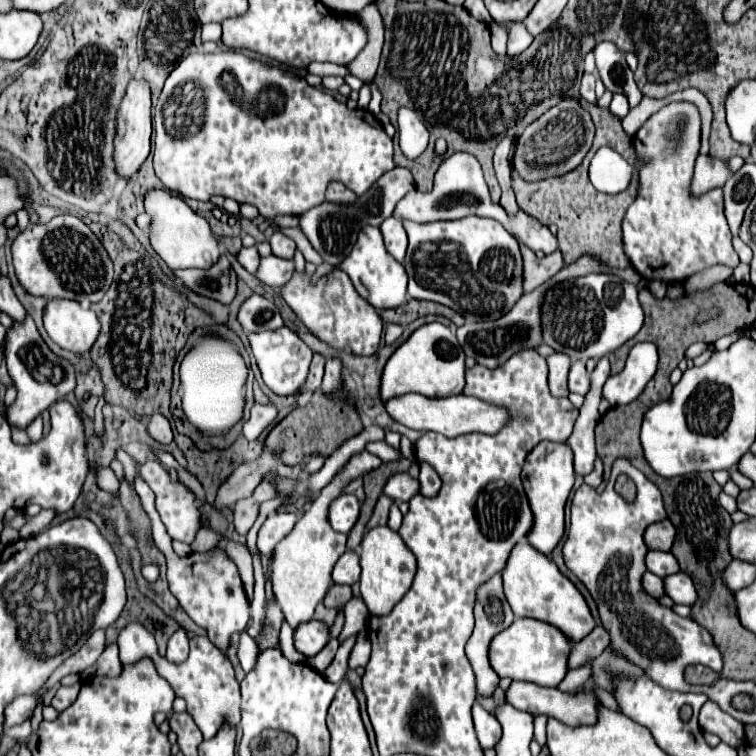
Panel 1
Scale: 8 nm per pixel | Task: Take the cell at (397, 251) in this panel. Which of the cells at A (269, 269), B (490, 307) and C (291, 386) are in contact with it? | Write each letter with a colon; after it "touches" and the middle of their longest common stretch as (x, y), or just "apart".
A: apart
B: touches (407, 239)
C: apart

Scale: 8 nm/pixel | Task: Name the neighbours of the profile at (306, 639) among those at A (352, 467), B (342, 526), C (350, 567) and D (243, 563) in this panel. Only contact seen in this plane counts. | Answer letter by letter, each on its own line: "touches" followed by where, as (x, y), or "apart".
A: touches (303, 622)
B: apart
C: apart
D: apart

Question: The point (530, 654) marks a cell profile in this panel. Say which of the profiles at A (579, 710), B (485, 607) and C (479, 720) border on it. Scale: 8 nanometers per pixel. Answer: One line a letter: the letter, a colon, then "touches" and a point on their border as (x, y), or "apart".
A: touches (535, 683)
B: touches (488, 648)
C: apart

